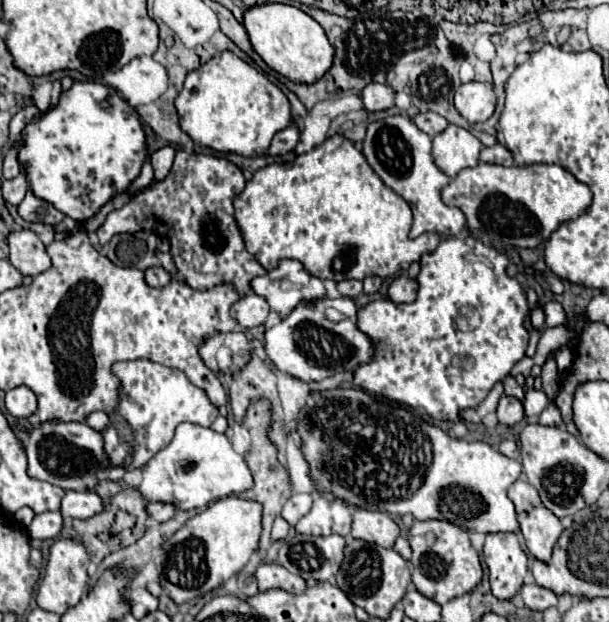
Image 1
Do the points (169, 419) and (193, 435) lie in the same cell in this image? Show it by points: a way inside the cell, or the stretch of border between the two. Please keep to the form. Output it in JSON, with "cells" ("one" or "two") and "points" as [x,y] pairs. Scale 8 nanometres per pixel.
{"cells":"two","points":[[142,469],[165,446],[171,443],[179,424],[190,422],[199,426],[211,427]]}

